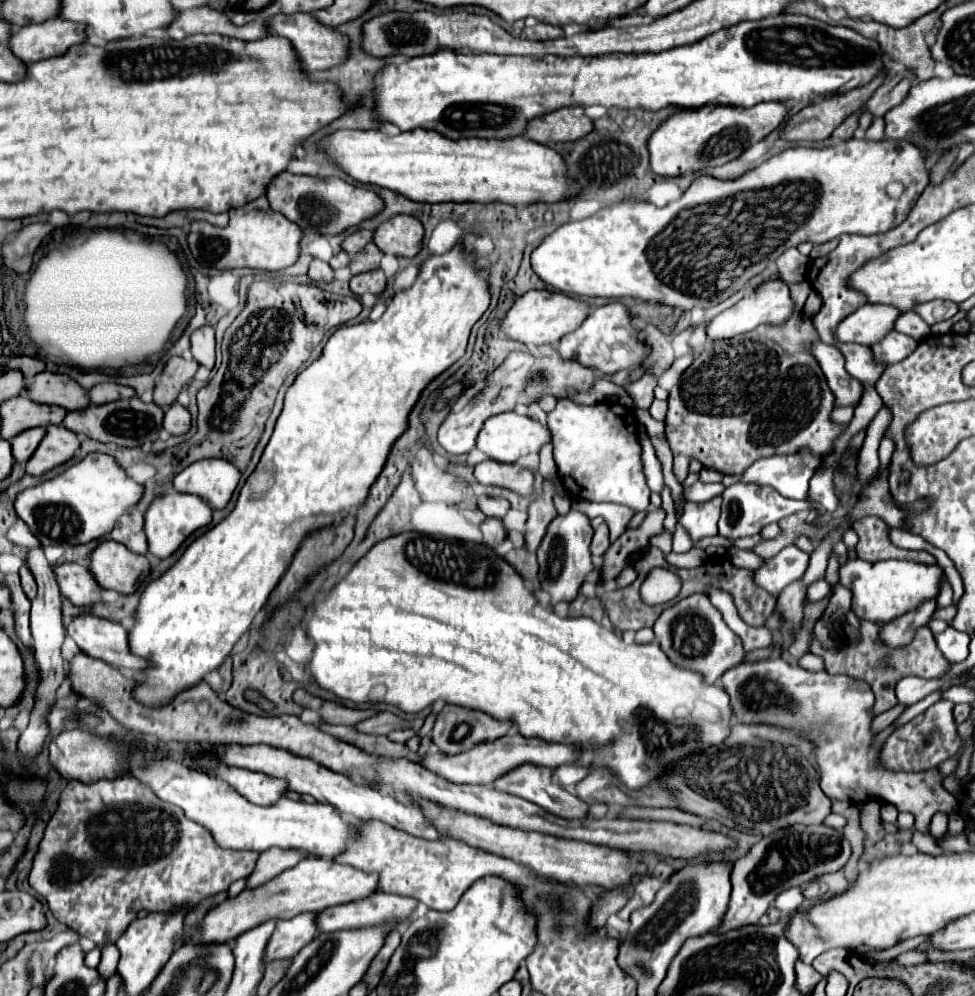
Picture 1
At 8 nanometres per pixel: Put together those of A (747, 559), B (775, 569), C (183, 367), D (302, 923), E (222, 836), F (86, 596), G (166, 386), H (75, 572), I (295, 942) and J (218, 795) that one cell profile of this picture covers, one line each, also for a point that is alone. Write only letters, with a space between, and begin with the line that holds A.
A
B
C G
D I
E J
F H

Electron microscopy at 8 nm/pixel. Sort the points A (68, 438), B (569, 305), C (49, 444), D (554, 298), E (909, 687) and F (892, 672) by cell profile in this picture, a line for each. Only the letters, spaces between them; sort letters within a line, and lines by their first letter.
A C
B D
E
F

